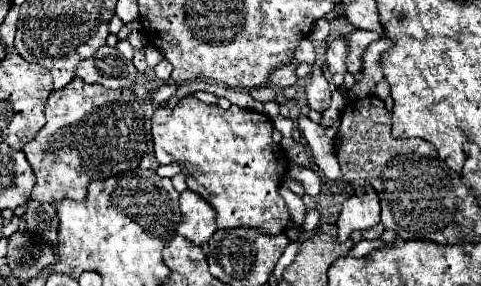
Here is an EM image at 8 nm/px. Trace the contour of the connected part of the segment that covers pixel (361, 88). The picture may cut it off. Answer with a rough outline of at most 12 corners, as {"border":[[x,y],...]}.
{"border":[[379,38],[361,56],[363,70],[349,100],[373,94],[383,78],[381,52],[389,50],[387,38]]}

